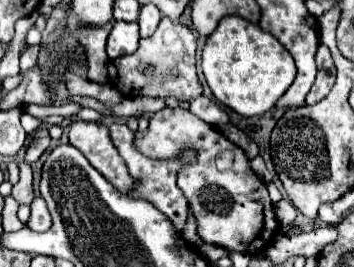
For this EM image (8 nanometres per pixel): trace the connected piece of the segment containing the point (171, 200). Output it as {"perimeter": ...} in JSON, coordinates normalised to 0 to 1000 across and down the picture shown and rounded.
{"perimeter":[[[339,457],[311,464],[311,509],[316,509],[316,532],[333,554],[339,584],[350,592],[367,652],[390,674],[379,742],[407,742],[407,749],[429,757],[452,794],[463,794],[486,824],[503,876],[514,876],[514,854],[525,839],[525,801],[531,801],[531,757],[525,757],[514,712],[503,712],[503,697],[497,697],[497,652],[514,614],[497,599],[429,599],[429,592],[407,584],[401,569],[390,569],[379,547],[379,494],[356,464],[339,464]]]}

